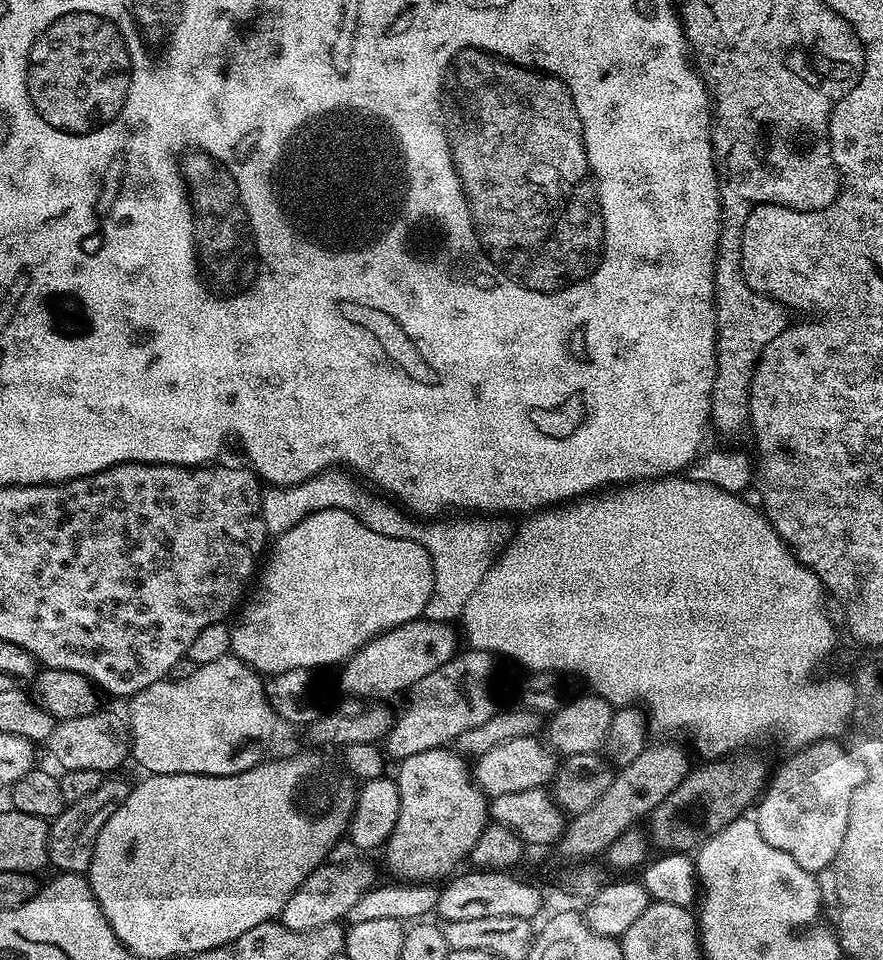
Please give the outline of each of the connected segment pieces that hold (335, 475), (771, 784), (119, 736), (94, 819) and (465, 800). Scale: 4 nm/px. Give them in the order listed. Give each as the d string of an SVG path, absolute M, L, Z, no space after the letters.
M329 470L294 488L269 487L260 497L260 513L264 519L265 533L275 538L298 526L302 518L318 510L344 510L354 514L366 527L378 534L402 540L415 540L430 554L434 566L434 590L430 594L430 602L426 602L423 619L433 620L436 624L452 624L459 621L466 602L470 602L470 594L478 590L478 582L486 578L486 570L490 570L492 563L504 551L504 545L510 539L510 528L508 532L507 526L500 518L489 519L492 520L489 524L484 518L464 518L461 519L464 520L461 524L420 523L405 515L399 507L373 494L367 487L364 489L359 486L364 487L351 475L340 470Z
M821 740L819 744L810 744L789 756L792 757L777 770L776 777L767 781L755 805L756 829L767 844L788 856L803 872L817 874L816 872L822 871L827 864L829 867L835 861L836 852L842 844L844 827L848 821L848 804L852 801L854 791L854 760L846 751L845 745L843 748L836 740Z
M97 710L82 718L58 720L46 742L48 752L61 764L64 772L70 770L98 770L101 774L115 773L116 767L130 756L130 733L125 717Z
M112 776L103 779L94 793L88 794L81 802L67 805L64 811L57 814L48 829L48 864L56 867L57 873L87 873L92 864L94 845L98 834L102 834L102 826L110 822L110 814L125 801L131 791L131 785Z
M447 747L422 750L422 754L410 754L410 758L399 761L397 768L400 769L394 773L400 799L398 822L382 848L384 860L397 881L436 882L439 876L447 877L453 871L451 868L471 853L474 842L478 842L482 827L480 819L486 816L486 798L476 787L469 765L464 764L467 764L465 757Z

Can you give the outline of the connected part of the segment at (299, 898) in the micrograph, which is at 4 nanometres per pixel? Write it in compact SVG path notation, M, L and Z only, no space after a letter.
M348 860L345 864L325 862L315 868L308 877L290 894L286 906L280 911L279 923L294 932L302 930L318 930L318 926L326 926L344 920L346 910L362 898L369 888L373 887L372 868L360 860Z

